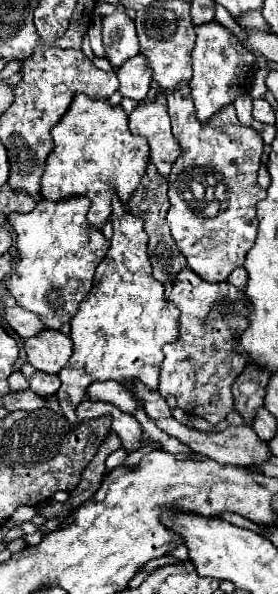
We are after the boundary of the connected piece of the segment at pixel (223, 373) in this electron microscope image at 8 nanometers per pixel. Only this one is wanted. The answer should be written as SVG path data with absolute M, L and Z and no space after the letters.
M190 269L176 275L170 301L180 309L180 337L164 347L158 391L162 397L174 395L178 407L188 415L220 423L234 409L232 383L248 363L244 353L236 353L242 331L248 327L252 305L248 295L228 281L208 283Z

